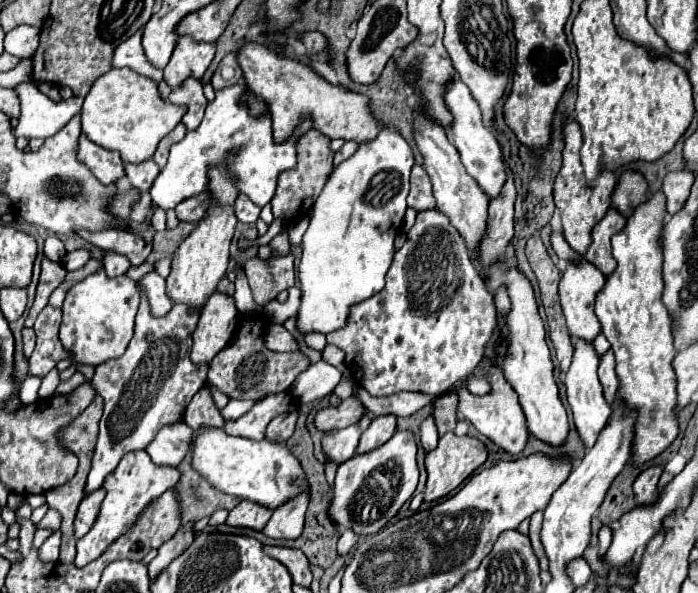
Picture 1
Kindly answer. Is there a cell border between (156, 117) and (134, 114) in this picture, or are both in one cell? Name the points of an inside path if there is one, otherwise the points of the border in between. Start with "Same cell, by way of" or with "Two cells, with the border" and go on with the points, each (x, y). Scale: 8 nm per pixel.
Same cell, by way of (145, 111)

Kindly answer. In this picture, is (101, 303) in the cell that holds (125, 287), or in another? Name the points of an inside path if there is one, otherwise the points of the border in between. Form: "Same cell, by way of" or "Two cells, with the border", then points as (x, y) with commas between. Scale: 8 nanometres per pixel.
Same cell, by way of (114, 296)

